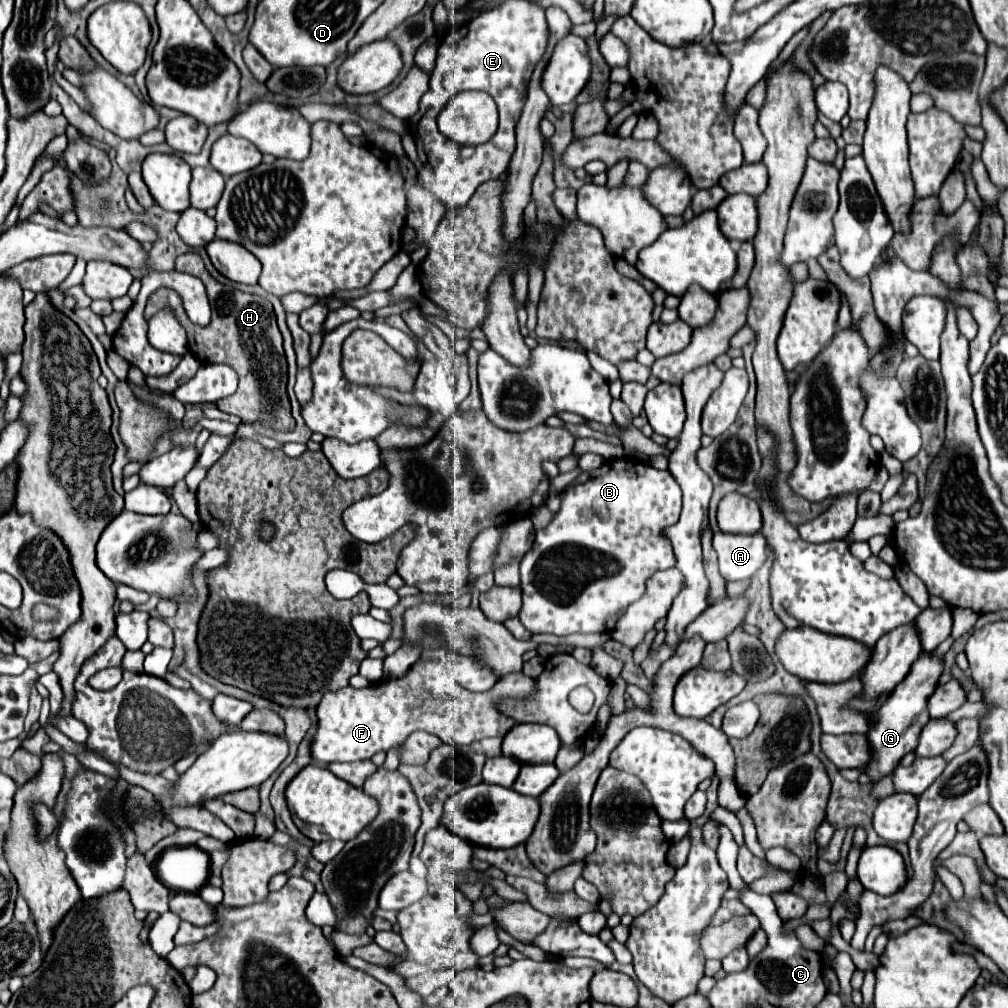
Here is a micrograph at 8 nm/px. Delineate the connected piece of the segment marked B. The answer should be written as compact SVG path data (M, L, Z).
M627 457L621 459L609 459L605 461L599 469L589 471L589 473L581 473L573 483L569 483L565 487L565 491L561 493L561 509L555 513L555 517L551 519L551 523L543 529L537 531L535 535L535 543L533 547L527 551L527 555L521 561L521 591L523 591L523 607L519 611L519 619L521 623L531 631L531 633L553 633L553 635L571 635L571 633L609 633L617 619L621 617L621 613L627 609L629 603L637 601L637 597L641 597L641 593L645 591L645 579L651 577L655 571L663 571L663 569L671 569L675 565L675 555L673 555L673 547L671 541L665 537L665 529L669 525L673 525L679 519L681 513L681 489L677 485L677 481L673 479L673 475L669 471L659 471L651 465L645 463L633 463L633 461L625 461Z

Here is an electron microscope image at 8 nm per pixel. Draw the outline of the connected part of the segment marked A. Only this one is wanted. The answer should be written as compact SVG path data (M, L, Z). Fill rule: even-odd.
M715 533L713 547L719 555L719 571L727 581L751 579L767 559L767 541L761 533Z

